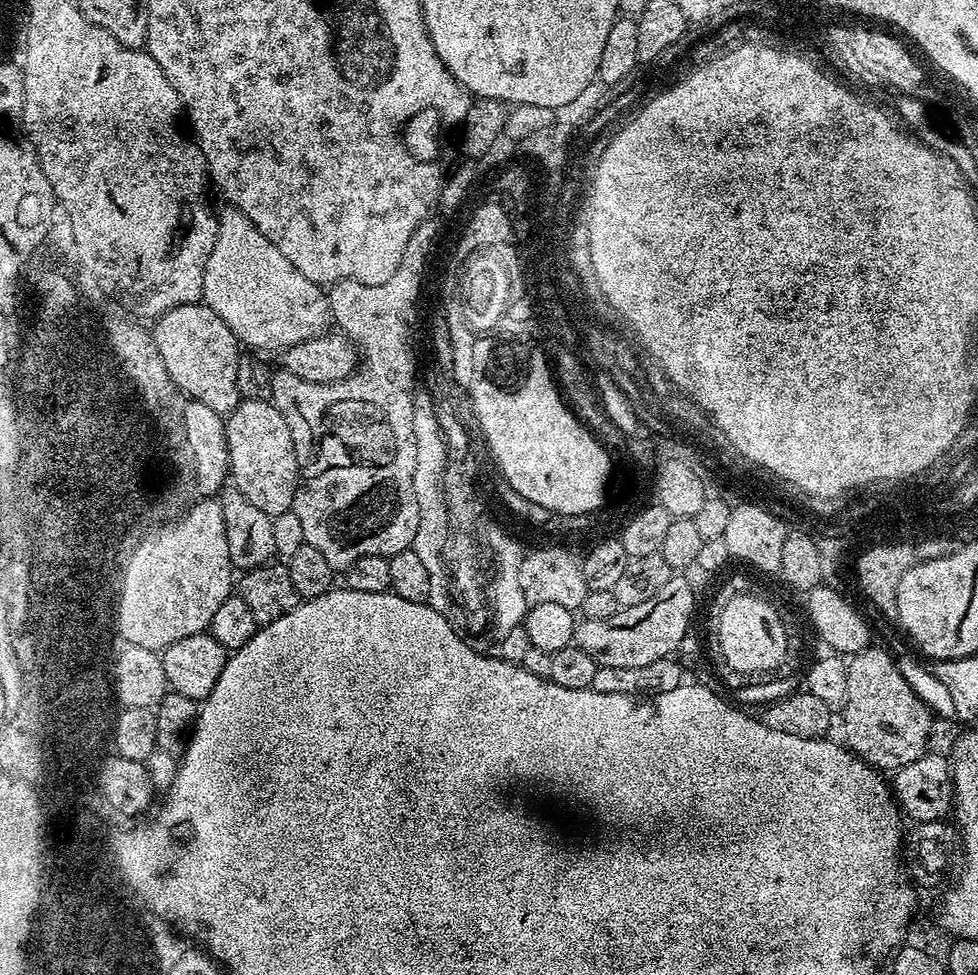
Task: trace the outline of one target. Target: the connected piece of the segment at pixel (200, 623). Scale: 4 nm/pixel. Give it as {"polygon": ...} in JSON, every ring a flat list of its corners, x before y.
{"polygon":[[200,498,197,501,189,512,182,513,177,520,172,520,169,524,157,523,154,535,146,537,145,544,138,546,136,556,132,556,132,561,128,563,128,576,124,576,122,586,124,608,120,612,118,632,149,651,161,653,180,638,208,632,218,606,222,606,222,602,226,602,226,598,234,592,234,567,219,499]]}

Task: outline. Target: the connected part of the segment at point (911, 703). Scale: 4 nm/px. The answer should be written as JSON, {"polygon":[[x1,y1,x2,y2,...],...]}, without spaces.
{"polygon":[[869,646,847,657,843,743,877,770,895,770,929,751,928,735,934,715,899,672,897,657,884,648]]}

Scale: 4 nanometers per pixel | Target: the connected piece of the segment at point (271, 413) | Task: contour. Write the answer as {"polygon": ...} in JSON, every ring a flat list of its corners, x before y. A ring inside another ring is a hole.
{"polygon":[[241,399,240,405,233,412,227,413,224,429,228,439,230,480,234,487,270,517,289,511,292,496,296,493,298,469,294,442,290,438,290,426,286,426,286,418,282,418,280,411,268,400]]}

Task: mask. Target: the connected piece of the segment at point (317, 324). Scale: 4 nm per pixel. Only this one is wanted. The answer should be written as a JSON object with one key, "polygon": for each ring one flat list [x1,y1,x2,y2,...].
{"polygon":[[231,206,225,207,225,209,224,213,219,213,214,250,210,250,210,258,206,262,203,303,208,304,210,310,214,310,214,314,218,314,218,318,222,318,222,322,226,322,226,326,230,326,230,330,236,335,236,339,240,341,241,345,248,347,249,344,252,347,249,349,252,350,260,350,256,348,276,348,275,350,283,350,294,346,298,342,302,342,306,338,314,338,315,336,322,335,330,324,328,297,325,289,321,285,310,282,310,278,306,278,306,274,298,274,298,270,294,270,294,266,290,266,290,262,286,262,286,258,282,258,279,250,256,229,254,222,250,222,250,218,246,218,246,214,242,214,237,208]]}

